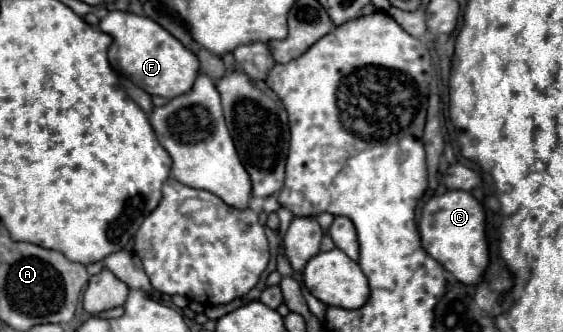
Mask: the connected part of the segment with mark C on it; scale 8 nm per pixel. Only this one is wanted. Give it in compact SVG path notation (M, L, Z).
M447 190L441 196L433 196L423 206L423 216L419 220L419 234L423 248L459 282L475 286L483 280L489 266L489 248L485 236L485 212L471 192Z

